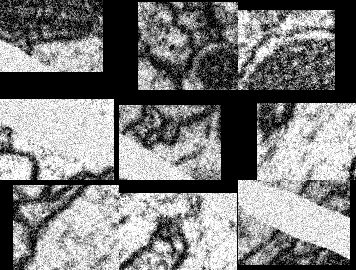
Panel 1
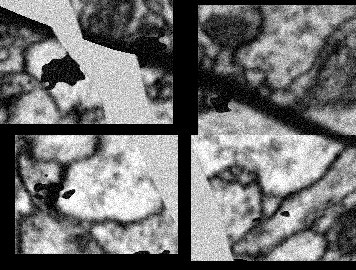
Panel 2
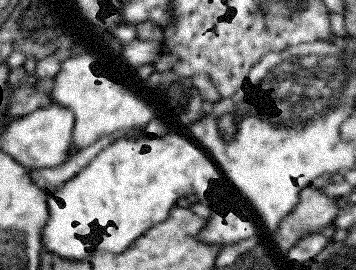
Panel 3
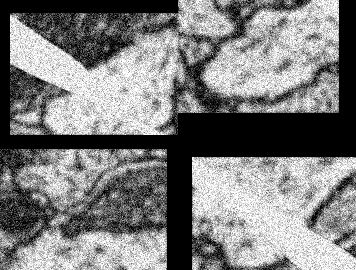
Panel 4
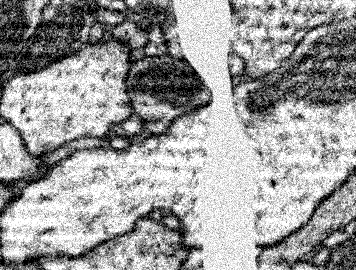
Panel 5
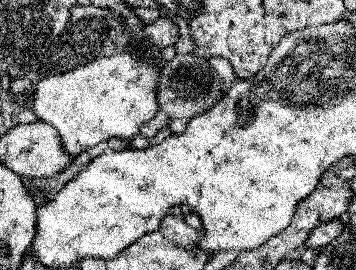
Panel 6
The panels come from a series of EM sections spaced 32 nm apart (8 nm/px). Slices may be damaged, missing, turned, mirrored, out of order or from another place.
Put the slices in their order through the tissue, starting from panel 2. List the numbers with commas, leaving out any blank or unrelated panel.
2, 4, 5, 6, 3, 1

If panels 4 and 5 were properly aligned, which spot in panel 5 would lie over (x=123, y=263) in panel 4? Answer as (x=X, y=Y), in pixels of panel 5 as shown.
(x=329, y=130)

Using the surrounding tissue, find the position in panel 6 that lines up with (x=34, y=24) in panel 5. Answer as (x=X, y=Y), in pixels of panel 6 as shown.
(x=60, y=23)

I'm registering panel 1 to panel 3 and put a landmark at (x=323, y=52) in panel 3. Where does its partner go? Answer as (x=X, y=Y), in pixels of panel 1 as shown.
(x=327, y=36)

